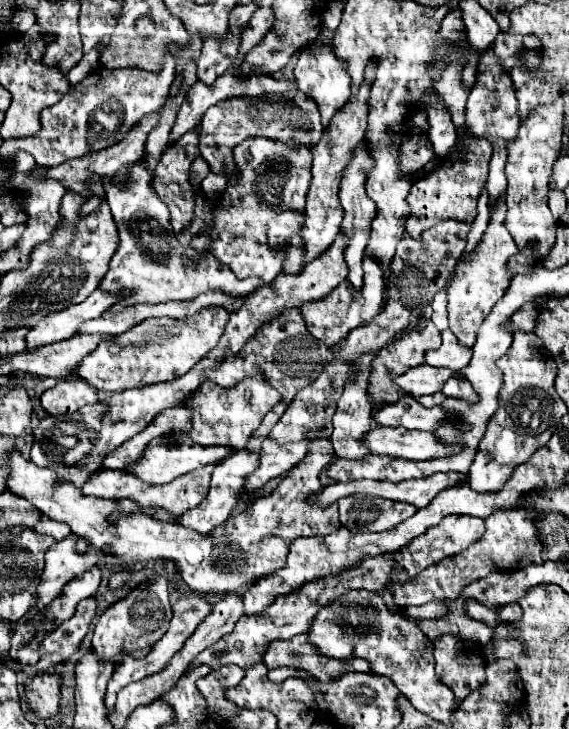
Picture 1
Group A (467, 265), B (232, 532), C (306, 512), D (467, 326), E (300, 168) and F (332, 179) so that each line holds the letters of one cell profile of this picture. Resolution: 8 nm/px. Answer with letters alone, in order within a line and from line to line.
A D
B C
E
F

